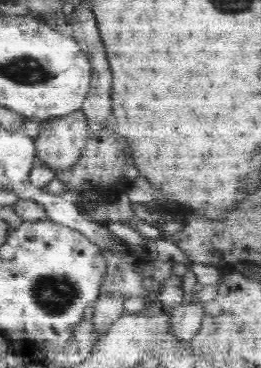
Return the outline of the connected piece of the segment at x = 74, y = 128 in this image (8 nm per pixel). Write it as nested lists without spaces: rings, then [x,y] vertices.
[[[82,109],[39,121],[39,125],[40,133],[34,139],[38,160],[54,172],[71,168],[79,161],[88,135],[86,114]]]

